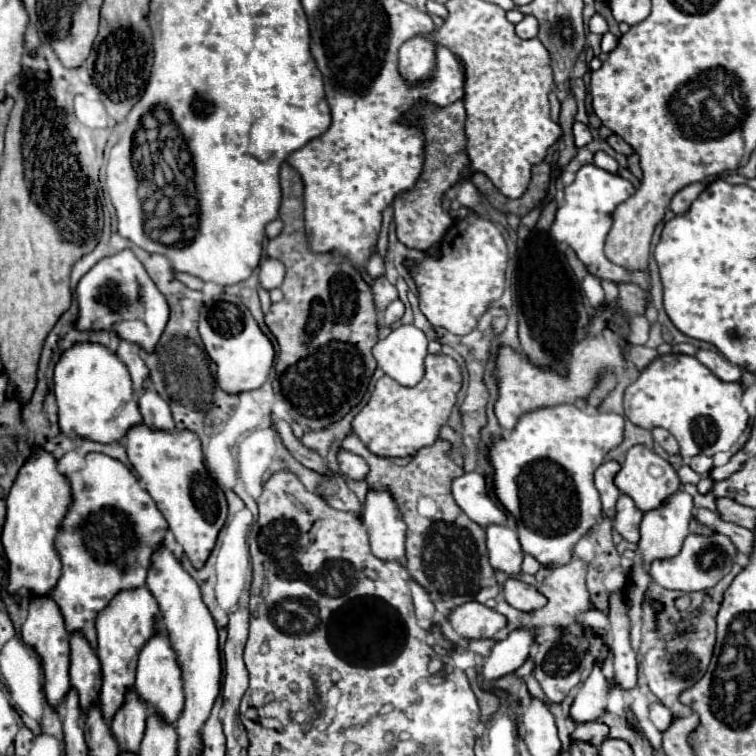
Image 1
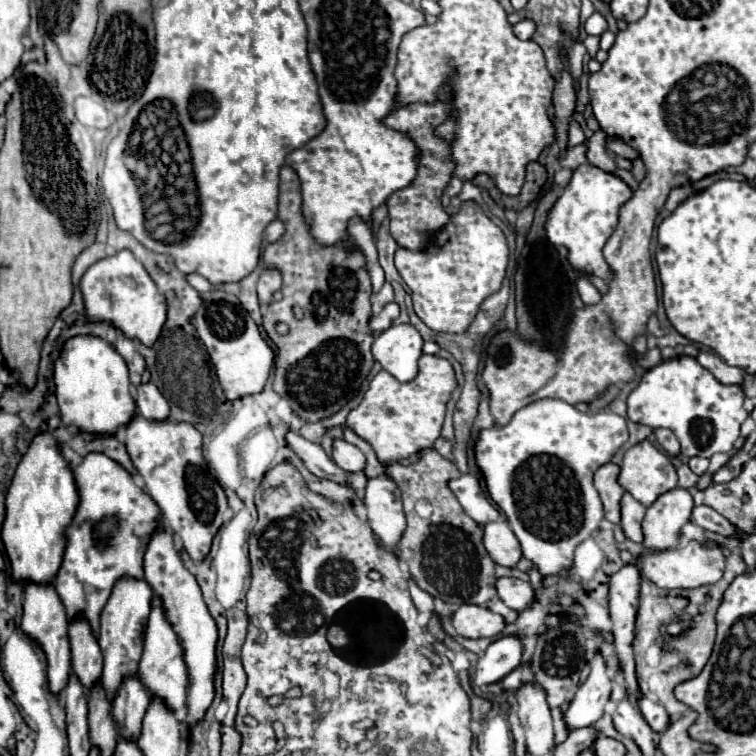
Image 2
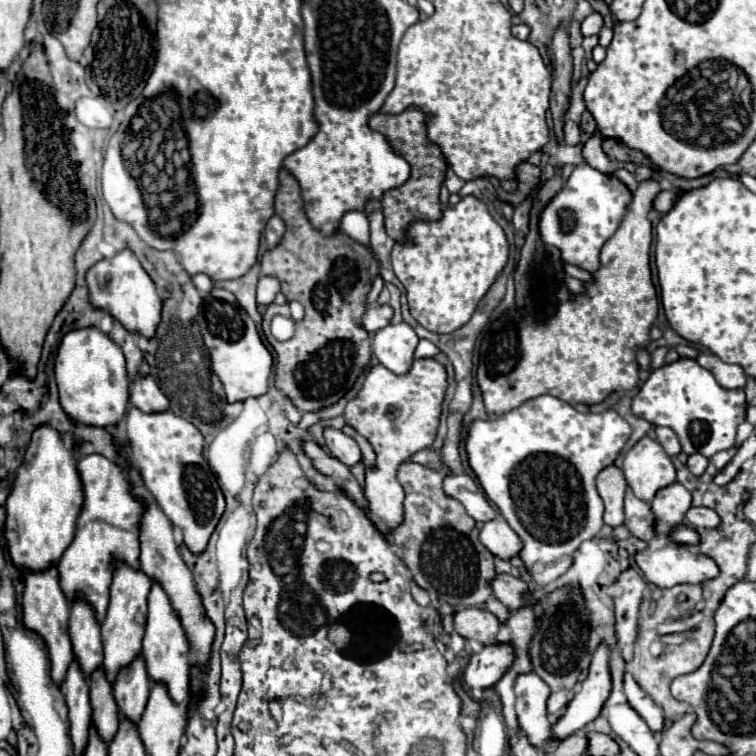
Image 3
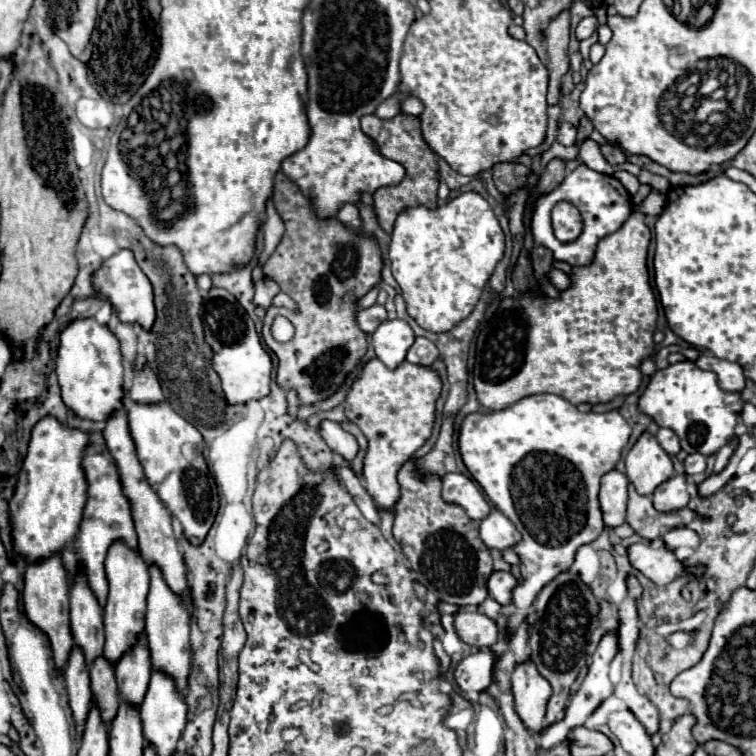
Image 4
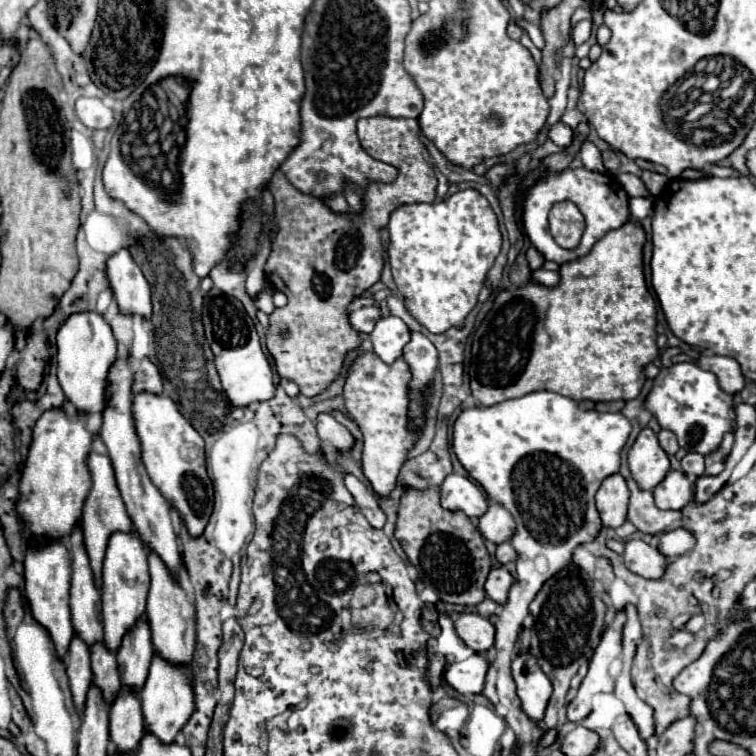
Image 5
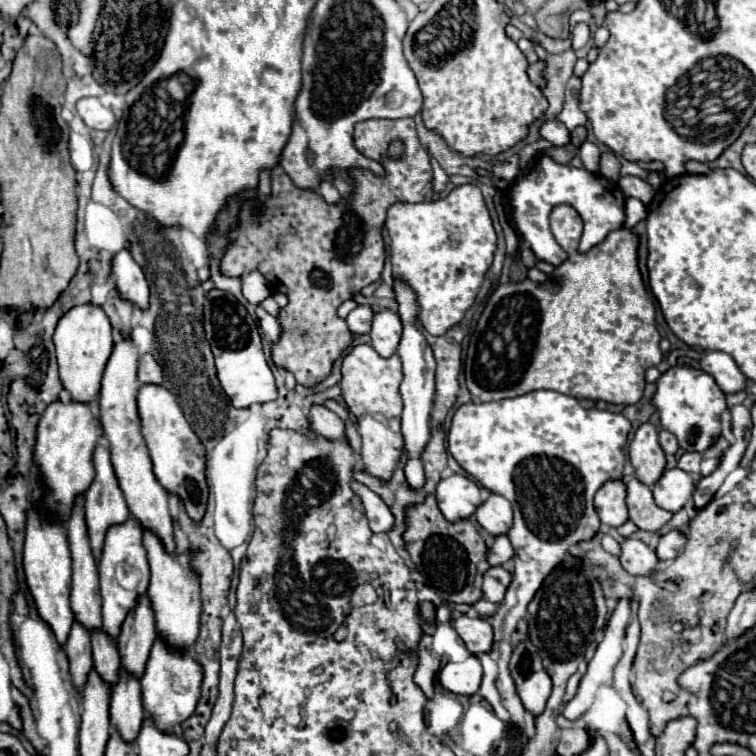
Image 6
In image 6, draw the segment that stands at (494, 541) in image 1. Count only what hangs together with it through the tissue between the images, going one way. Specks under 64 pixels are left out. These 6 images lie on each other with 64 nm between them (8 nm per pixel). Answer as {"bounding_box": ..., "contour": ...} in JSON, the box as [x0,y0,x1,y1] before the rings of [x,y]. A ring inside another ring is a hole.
{"bounding_box":[476,494,512,536],"contour":[[[486,494],[484,504],[476,510],[476,518],[480,522],[480,526],[496,536],[508,534],[508,530],[512,528],[512,508],[510,502],[498,494]]]}

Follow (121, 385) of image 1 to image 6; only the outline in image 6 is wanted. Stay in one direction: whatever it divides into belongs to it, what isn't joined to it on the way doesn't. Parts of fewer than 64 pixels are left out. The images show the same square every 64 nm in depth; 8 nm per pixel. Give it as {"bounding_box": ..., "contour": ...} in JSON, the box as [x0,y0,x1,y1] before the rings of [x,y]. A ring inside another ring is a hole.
{"bounding_box":[54,306,114,404],"contour":[[[76,306],[68,310],[56,326],[54,344],[56,344],[60,380],[62,380],[62,386],[70,392],[72,400],[80,404],[90,404],[98,400],[100,380],[114,348],[112,326],[104,310],[98,306]]]}

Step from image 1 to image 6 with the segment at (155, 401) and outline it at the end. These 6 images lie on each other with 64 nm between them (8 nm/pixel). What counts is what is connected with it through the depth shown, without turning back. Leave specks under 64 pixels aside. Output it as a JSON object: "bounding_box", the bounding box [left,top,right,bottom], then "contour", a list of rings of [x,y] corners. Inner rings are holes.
{"bounding_box":[138,354,162,384],"contour":[[[144,354],[140,358],[138,380],[142,384],[162,384],[162,370],[160,370],[160,366],[156,364],[156,360],[150,354]]]}

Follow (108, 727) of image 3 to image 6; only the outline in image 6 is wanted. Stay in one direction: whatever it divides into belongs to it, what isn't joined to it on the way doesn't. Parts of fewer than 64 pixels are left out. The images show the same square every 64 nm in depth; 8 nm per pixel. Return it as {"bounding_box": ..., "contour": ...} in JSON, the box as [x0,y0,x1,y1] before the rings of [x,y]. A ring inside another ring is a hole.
{"bounding_box":[92,630,120,686],"contour":[[[102,630],[92,632],[92,660],[94,670],[100,674],[100,678],[114,686],[118,682],[118,670],[120,670],[120,656],[116,650],[116,642],[104,634]]]}

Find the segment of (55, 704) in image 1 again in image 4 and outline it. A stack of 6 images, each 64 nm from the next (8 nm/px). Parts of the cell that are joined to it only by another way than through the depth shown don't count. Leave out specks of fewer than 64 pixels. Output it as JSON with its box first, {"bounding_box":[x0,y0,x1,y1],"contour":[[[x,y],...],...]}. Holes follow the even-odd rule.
{"bounding_box":[22,554,74,670],"contour":[[[54,554],[50,558],[40,560],[40,562],[30,562],[26,568],[26,574],[24,574],[24,584],[26,586],[22,592],[22,600],[24,600],[26,618],[48,636],[56,670],[64,670],[68,656],[74,648],[74,640],[70,634],[70,612],[68,612],[70,584],[68,584],[68,576],[66,576],[60,556]]]}

